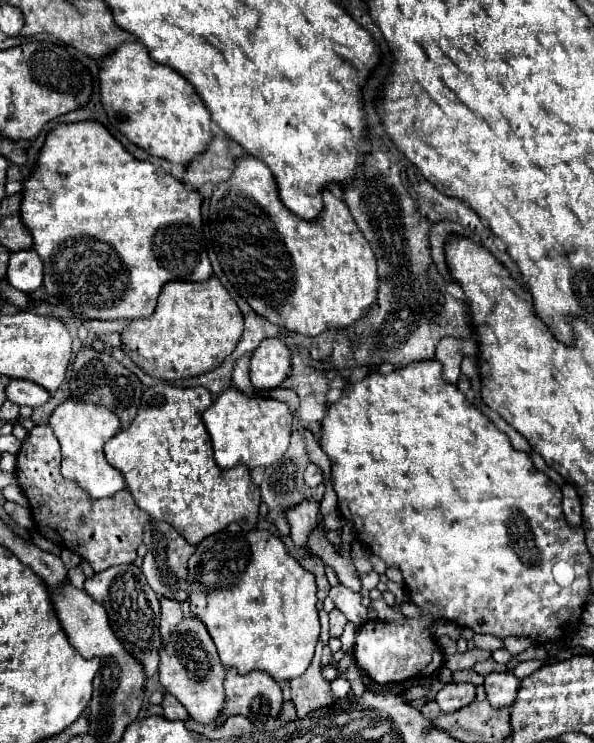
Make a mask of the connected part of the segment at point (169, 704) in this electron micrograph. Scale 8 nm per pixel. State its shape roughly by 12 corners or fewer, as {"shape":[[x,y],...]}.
{"shape":[[166,693],[162,702],[163,716],[168,720],[188,718],[183,705]]}

